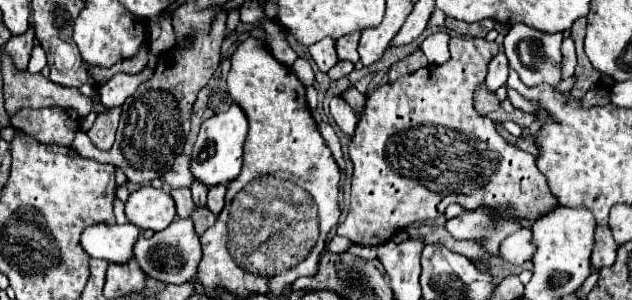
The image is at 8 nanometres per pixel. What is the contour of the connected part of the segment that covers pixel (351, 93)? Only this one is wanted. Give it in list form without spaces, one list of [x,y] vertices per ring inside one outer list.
[[[348,88],[342,96],[344,96],[344,100],[346,100],[352,108],[354,108],[355,112],[360,112],[363,114],[364,102],[366,102],[366,98],[368,98],[366,94],[360,94],[356,88]]]

